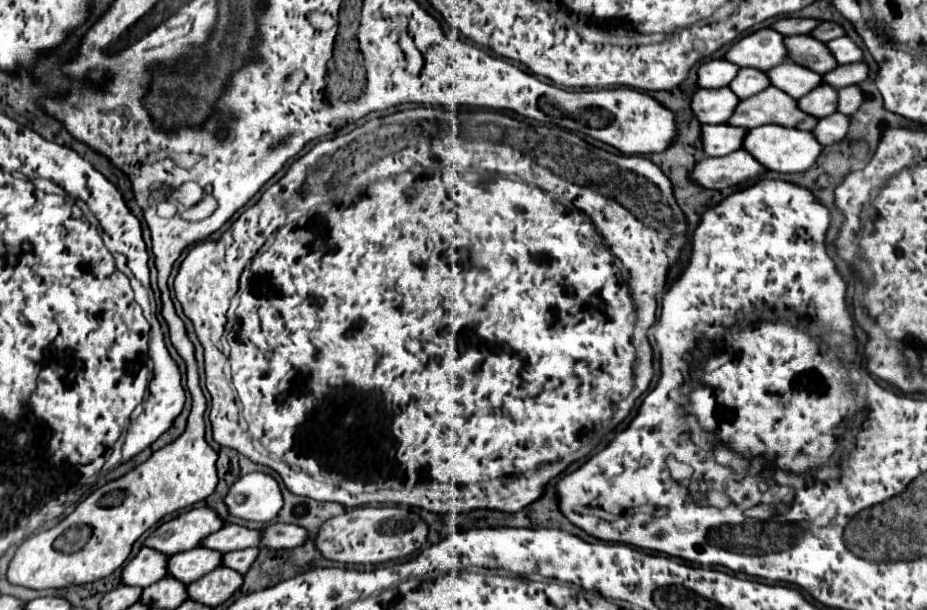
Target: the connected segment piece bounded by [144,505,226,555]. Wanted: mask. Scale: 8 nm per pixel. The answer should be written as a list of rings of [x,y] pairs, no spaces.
[[[196,507],[162,523],[144,541],[144,545],[154,547],[166,555],[176,555],[180,551],[188,551],[202,545],[204,537],[216,533],[224,525],[226,521],[210,507]]]

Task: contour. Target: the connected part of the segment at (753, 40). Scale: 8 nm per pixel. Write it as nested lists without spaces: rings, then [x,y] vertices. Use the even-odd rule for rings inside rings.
[[[772,27],[758,29],[740,41],[736,41],[726,59],[740,67],[754,67],[760,71],[770,71],[776,65],[782,65],[788,57],[788,47],[784,47],[786,35],[780,35]]]

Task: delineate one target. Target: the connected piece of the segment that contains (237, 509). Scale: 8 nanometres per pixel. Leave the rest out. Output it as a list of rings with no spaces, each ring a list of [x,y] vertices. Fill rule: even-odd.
[[[266,473],[242,475],[230,487],[224,501],[232,515],[260,523],[274,521],[284,505],[278,481]]]

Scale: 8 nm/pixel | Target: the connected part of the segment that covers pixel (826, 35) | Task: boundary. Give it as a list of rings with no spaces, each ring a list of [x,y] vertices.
[[[826,21],[826,23],[822,23],[822,25],[818,25],[814,31],[812,31],[812,37],[816,37],[818,41],[822,39],[824,43],[828,43],[828,41],[832,41],[832,39],[836,39],[836,37],[842,37],[846,31],[844,31],[844,27],[840,25],[840,23],[830,23],[830,21]]]

